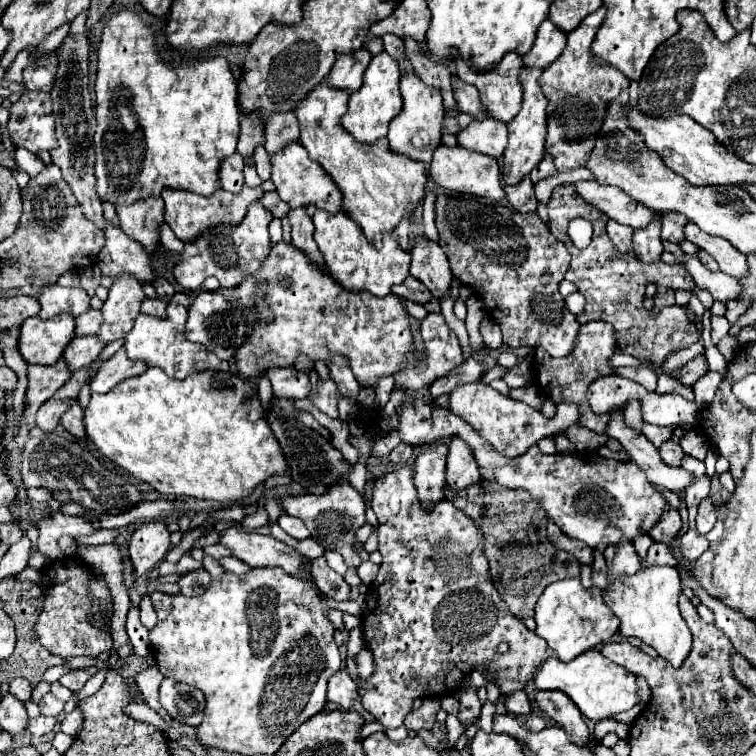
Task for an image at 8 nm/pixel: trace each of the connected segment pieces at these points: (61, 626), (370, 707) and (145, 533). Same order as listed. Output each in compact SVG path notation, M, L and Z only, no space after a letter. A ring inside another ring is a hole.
M51 564L45 572L45 580L53 586L45 596L45 608L39 614L35 632L39 642L55 656L73 658L73 656L99 656L105 650L111 650L113 640L107 632L99 632L87 622L91 600L89 600L89 568L87 566L69 566L69 564Z
M403 466L399 470L393 470L385 478L379 478L375 482L375 488L373 488L373 494L371 494L371 508L377 514L377 520L379 520L379 552L383 556L383 562L381 562L381 568L379 568L377 578L369 586L367 606L365 606L363 614L361 614L365 648L373 654L373 662L375 662L375 672L367 680L359 680L357 682L357 692L359 692L359 698L361 698L363 708L367 712L371 712L371 716L377 722L381 722L385 728L399 728L403 724L405 716L411 712L415 700L419 700L419 698L443 698L443 696L455 694L457 690L461 690L461 682L467 680L473 670L483 672L485 680L493 682L501 690L503 696L509 696L511 692L523 690L525 684L533 678L537 666L541 666L543 660L547 658L547 642L543 638L539 638L535 632L527 630L525 624L519 618L515 618L507 610L507 604L501 600L501 596L495 590L493 580L491 580L489 562L487 562L487 558L483 554L483 532L479 528L475 528L475 522L471 522L469 517L454 507L449 500L443 500L443 504L439 502L439 504L435 504L435 508L431 512L425 512L421 508L419 500L417 500L417 490L415 490L415 484L413 484L413 470L409 466ZM499 642L507 642L509 644L509 650L505 654L499 654L499 650L497 650Z
M151 522L141 526L129 540L129 560L133 564L135 578L147 574L153 566L157 566L165 554L169 552L169 532L167 524Z

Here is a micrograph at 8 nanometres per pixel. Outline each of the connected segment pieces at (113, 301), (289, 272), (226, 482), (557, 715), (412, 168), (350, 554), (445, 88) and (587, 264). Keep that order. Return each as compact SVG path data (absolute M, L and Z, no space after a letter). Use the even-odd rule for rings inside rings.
M121 276L115 280L113 288L109 290L109 298L101 308L103 324L97 338L103 346L127 336L127 330L131 330L131 322L135 322L139 316L141 302L145 298L143 286L135 278Z
M293 244L271 246L261 270L251 274L251 278L245 278L233 294L237 306L253 320L247 342L235 354L235 366L245 376L259 376L259 370L273 366L293 366L299 354L325 362L329 352L339 352L349 358L357 382L373 388L383 376L397 374L413 354L409 314L405 312L401 298L393 294L379 298L369 292L361 294L345 290L327 272L311 264ZM261 278L269 280L265 302L275 316L269 324L263 322L253 300L255 284Z
M149 368L145 374L121 382L109 394L93 394L85 410L85 428L89 440L111 462L151 484L161 494L225 504L247 498L275 474L287 474L283 450L271 434L257 392L229 372L201 372L191 374L187 380L175 380L159 368Z
M543 690L535 696L535 706L547 714L559 728L563 728L573 744L581 746L599 746L601 742L589 732L585 718L575 710L575 704L567 694L559 694L557 690Z
M325 82L319 84L309 96L297 104L295 116L301 126L301 144L307 148L311 160L319 162L325 172L335 180L343 192L343 208L349 218L355 220L365 238L381 246L385 234L393 232L399 222L409 216L415 216L419 202L425 198L427 172L425 164L403 154L393 154L387 146L387 140L377 140L375 144L357 142L341 124L341 116L347 110L349 94L343 90L329 88Z
M335 482L335 486L331 486L325 494L315 496L315 494L305 494L305 496L285 496L281 500L281 506L285 508L287 514L301 518L309 532L313 534L313 538L327 550L335 550L339 552L347 566L359 566L361 558L359 554L353 550L353 542L355 542L355 532L367 522L365 520L365 510L367 510L367 498L363 494L359 494L349 482Z
M405 38L405 50L407 50L407 58L411 60L411 64L413 64L415 72L419 74L419 78L423 82L427 82L427 86L437 88L441 92L443 106L447 110L457 112L453 90L451 90L451 82L449 82L451 70L443 62L437 62L437 60L429 58L429 56L423 56L419 52L419 44L415 40L411 40L411 38Z
M557 186L553 190L551 202L547 204L549 210L549 230L559 236L565 244L567 250L571 252L571 264L569 264L569 282L573 282L579 292L585 296L585 308L577 316L577 322L591 322L591 320L603 320L613 324L615 328L615 346L617 350L631 354L639 360L651 362L655 366L661 366L665 358L681 348L691 346L693 342L699 340L699 330L687 322L685 318L685 308L673 306L665 308L657 316L653 316L649 310L643 308L643 294L645 286L649 282L659 282L667 284L671 290L693 290L693 294L701 300L701 304L709 310L713 306L711 294L707 290L699 290L695 282L691 282L691 274L687 274L685 266L681 264L665 264L665 262L655 262L655 264L643 264L635 254L621 254L613 246L613 242L607 236L607 216L601 210L595 210L591 204L583 202L579 194L575 194L575 186ZM573 218L587 218L593 222L593 240L587 248L579 250L573 246L573 242L567 238L567 224Z

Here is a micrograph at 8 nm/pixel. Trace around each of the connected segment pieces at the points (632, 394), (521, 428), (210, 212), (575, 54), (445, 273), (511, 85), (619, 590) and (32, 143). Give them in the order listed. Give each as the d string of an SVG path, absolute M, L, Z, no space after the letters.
M615 374L597 378L587 388L587 404L595 414L605 414L613 406L623 406L625 400L629 398L643 400L645 396L647 396L647 390L641 384Z
M473 382L459 386L451 392L451 412L461 416L465 422L469 422L483 440L487 440L499 454L517 458L525 454L537 440L553 436L557 430L567 430L573 424L579 424L579 406L575 402L561 402L557 406L557 414L553 420L547 420L541 412L533 410L531 406L523 402L515 402L509 396L499 394L491 386L485 386L483 382Z
M245 186L241 190L241 194L231 194L227 190L217 190L213 196L199 196L199 194L191 194L185 190L163 190L163 202L165 202L165 222L171 224L171 230L175 232L175 236L181 242L195 242L195 238L199 234L203 234L205 230L213 228L213 226L221 226L221 224L237 224L245 218L247 214L247 206L253 200L259 200L263 196L261 188L249 188Z
M605 6L589 14L573 32L567 34L567 46L553 66L543 70L539 86L549 100L547 104L547 146L545 152L553 158L559 172L583 168L591 150L595 148L595 138L603 126L603 118L611 100L619 96L621 90L629 88L629 80L613 66L595 58L589 48L605 18Z
M419 238L411 250L411 276L421 280L431 294L441 300L451 290L451 266L439 244Z
M507 54L499 64L497 68L493 68L491 72L473 72L469 68L467 62L455 62L455 74L465 80L465 82L471 82L473 86L477 86L477 90L481 92L481 100L483 100L483 112L487 112L491 118L495 120L501 120L501 122L511 122L519 110L521 110L521 96L523 96L523 88L519 84L519 72L523 68L523 60L519 54Z
M595 552L593 554L593 584L601 590L607 590L605 598L615 616L621 620L621 634L625 636L635 636L643 644L655 648L655 652L671 662L671 666L679 668L689 650L691 650L691 632L679 612L677 600L681 592L681 580L677 568L671 566L651 566L651 568L641 568L635 576L629 578L617 578L609 582L607 576L607 562L603 554Z
M27 90L9 112L7 132L15 146L23 146L33 154L41 150L51 152L57 146L53 106L47 92Z

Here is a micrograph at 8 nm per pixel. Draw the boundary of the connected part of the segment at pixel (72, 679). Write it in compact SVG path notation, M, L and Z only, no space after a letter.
M91 666L91 668L79 668L79 670L73 670L73 672L65 674L65 676L61 676L59 684L65 686L65 688L69 688L71 692L79 692L85 686L85 682L91 676L95 676L95 672L97 672L95 666Z

